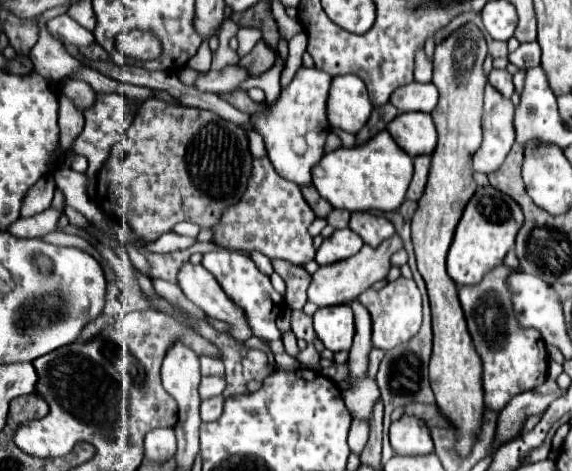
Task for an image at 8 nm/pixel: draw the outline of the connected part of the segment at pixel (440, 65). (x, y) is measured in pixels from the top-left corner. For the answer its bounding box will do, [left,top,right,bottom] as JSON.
[412,25,486,455]

